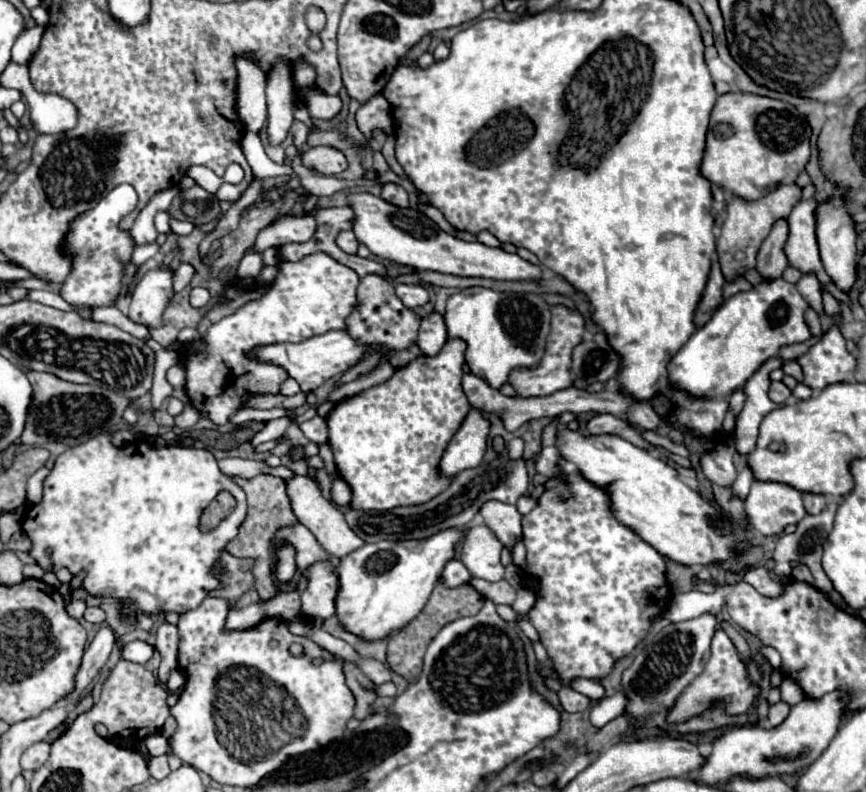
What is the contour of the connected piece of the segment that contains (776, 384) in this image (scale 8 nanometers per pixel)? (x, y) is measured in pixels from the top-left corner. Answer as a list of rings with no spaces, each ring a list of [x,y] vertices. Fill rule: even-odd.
[[[772,381],[770,391],[768,391],[768,397],[770,397],[774,403],[782,403],[782,401],[790,399],[790,389],[788,389],[782,381]]]

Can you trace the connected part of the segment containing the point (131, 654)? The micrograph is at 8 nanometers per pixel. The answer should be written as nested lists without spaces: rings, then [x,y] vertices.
[[[132,641],[132,643],[126,643],[124,649],[122,649],[122,657],[132,661],[132,663],[148,663],[150,657],[154,655],[154,647],[146,641]]]

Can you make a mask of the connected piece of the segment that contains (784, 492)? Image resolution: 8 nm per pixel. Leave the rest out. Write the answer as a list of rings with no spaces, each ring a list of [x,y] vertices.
[[[754,481],[752,487],[750,487],[748,497],[744,499],[744,515],[746,515],[748,523],[756,531],[760,531],[762,535],[778,535],[778,533],[784,531],[786,525],[798,523],[806,515],[806,509],[802,505],[802,493],[792,489],[790,485]]]

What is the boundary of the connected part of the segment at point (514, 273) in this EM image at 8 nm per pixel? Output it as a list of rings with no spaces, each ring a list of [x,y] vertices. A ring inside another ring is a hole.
[[[350,193],[348,207],[354,211],[352,231],[360,245],[366,245],[372,255],[394,261],[420,271],[438,271],[460,277],[488,277],[504,281],[540,281],[542,267],[522,259],[504,249],[492,249],[482,243],[468,243],[444,233],[432,219],[420,215],[416,209],[402,209],[386,203],[372,193]]]

